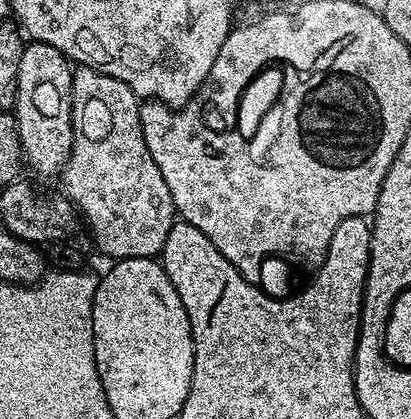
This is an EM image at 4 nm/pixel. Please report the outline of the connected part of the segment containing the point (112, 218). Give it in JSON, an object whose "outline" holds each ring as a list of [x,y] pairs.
{"outline":[[[74,69],[70,116],[74,120],[74,142],[60,180],[66,184],[65,196],[73,202],[81,216],[82,213],[86,216],[99,251],[107,253],[110,259],[157,258],[176,220],[168,183],[164,183],[164,175],[160,175],[160,167],[156,167],[156,159],[148,151],[148,143],[144,143],[139,104],[140,98],[120,79],[112,79],[112,75],[104,75],[95,69]]]}

